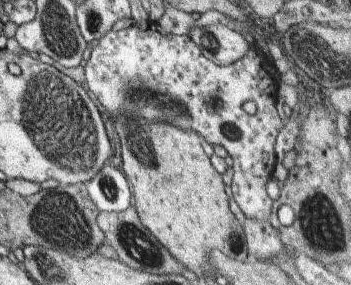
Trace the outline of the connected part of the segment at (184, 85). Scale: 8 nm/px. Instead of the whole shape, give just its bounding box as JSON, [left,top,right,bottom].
[84,25,283,221]

